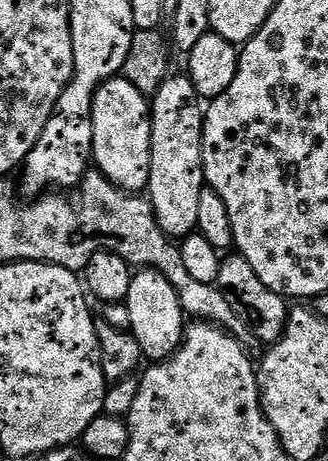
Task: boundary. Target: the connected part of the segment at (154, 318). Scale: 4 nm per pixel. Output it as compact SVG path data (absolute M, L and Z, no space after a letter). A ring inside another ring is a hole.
M138 269L133 275L124 303L127 312L131 312L131 333L135 336L142 355L150 363L163 362L180 348L187 329L187 315L167 276L154 270Z

